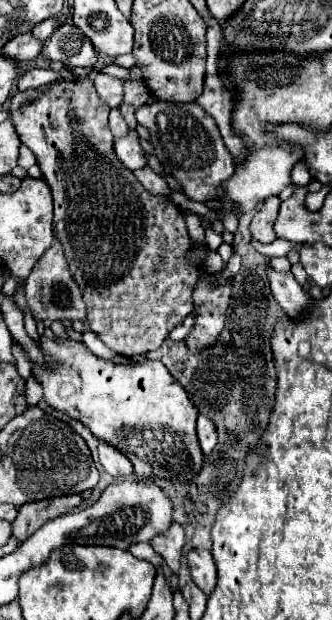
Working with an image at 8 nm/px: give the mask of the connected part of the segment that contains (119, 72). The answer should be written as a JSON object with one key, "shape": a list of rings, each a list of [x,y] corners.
{"shape":[[[110,64],[100,70],[98,73],[108,74],[117,78],[122,78],[128,80],[130,78],[130,70],[124,67],[117,66],[115,64]]]}

